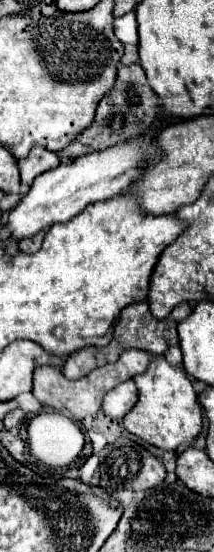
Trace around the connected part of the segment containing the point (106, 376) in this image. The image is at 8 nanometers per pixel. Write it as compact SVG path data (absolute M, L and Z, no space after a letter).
M126 350L120 354L120 358L114 364L100 366L80 380L68 380L56 366L40 366L38 370L34 370L34 390L32 392L40 404L54 408L54 410L64 410L70 416L74 416L76 420L84 420L86 416L96 416L100 412L102 398L108 390L112 390L114 386L118 386L120 382L124 382L128 378L134 378L136 374L142 374L148 368L150 358L152 356L148 352Z

